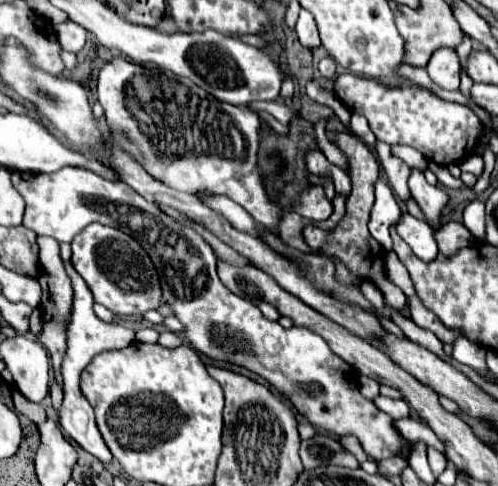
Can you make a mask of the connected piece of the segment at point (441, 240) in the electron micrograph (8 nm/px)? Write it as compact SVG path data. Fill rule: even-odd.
M449 221L449 223L445 223L445 225L435 233L435 239L437 239L439 251L445 253L445 255L449 255L449 253L455 253L457 249L461 249L461 247L465 247L465 245L471 245L473 235L469 233L469 229L467 229L463 223Z

